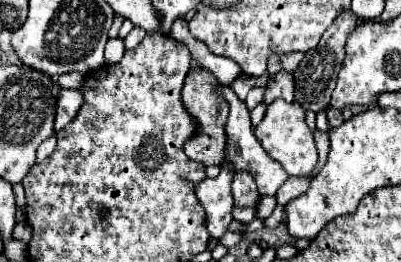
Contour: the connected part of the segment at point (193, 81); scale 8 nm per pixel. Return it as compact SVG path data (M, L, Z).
M200 69L198 73L188 73L184 87L182 87L182 105L198 125L196 133L184 143L184 153L192 161L198 161L206 167L208 165L222 165L222 153L224 153L224 145L226 145L224 125L226 125L228 109L226 109L226 101L222 101L222 97L218 97L218 93L214 93L214 85L218 85L216 77L208 71Z

